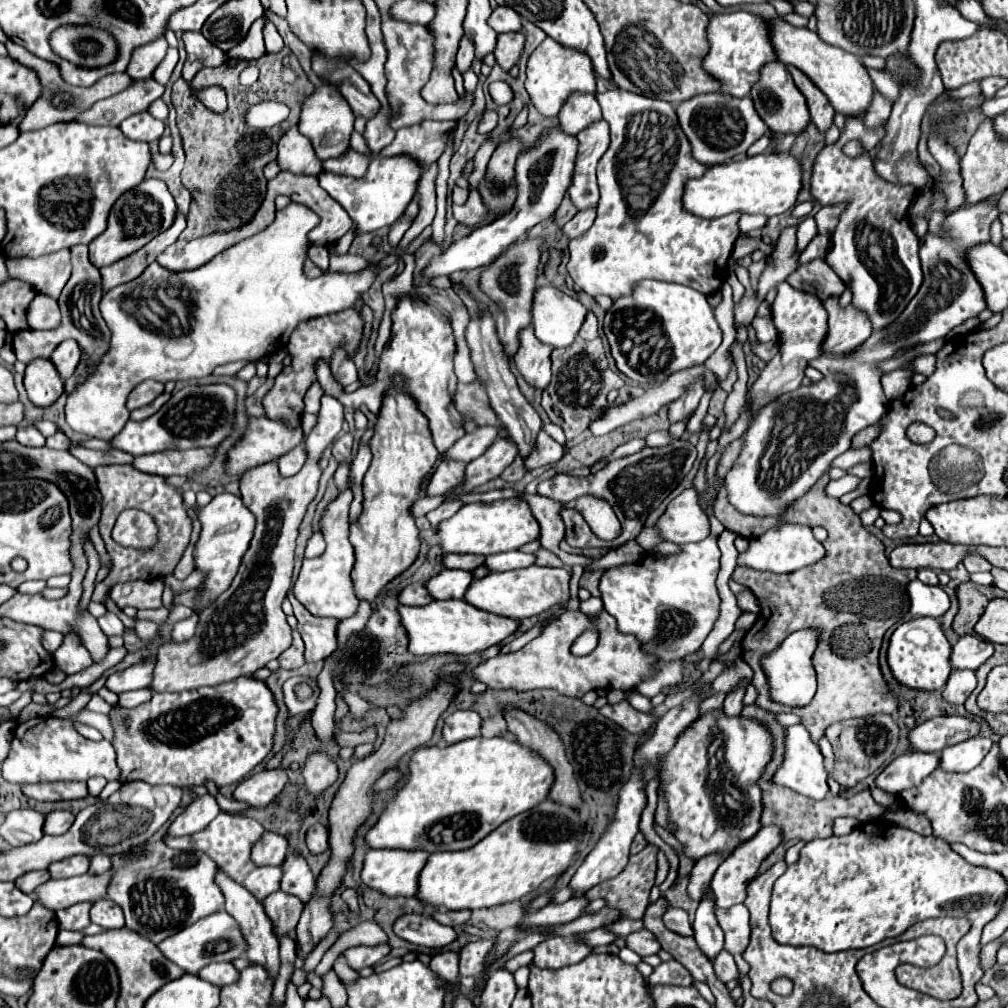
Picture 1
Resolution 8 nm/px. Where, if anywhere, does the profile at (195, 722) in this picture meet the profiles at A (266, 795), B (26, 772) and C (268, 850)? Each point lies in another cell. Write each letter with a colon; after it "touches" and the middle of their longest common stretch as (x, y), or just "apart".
A: touches (243, 777)
B: touches (116, 759)
C: apart

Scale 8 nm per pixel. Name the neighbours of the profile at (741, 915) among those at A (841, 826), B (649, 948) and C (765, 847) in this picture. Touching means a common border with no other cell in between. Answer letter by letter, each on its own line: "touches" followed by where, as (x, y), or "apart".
A: apart
B: apart
C: touches (727, 907)

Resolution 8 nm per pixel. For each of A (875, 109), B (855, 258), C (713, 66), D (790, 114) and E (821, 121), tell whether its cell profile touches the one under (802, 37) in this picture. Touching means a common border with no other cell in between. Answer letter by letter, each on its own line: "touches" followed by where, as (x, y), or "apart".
A: touches (870, 103)
B: touches (854, 115)
C: touches (770, 38)
D: touches (782, 62)
E: touches (815, 84)

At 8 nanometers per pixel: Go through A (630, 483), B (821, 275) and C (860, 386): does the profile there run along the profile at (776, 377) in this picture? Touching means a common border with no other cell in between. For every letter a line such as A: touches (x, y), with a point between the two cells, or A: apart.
A: apart
B: touches (797, 288)
C: touches (778, 396)

